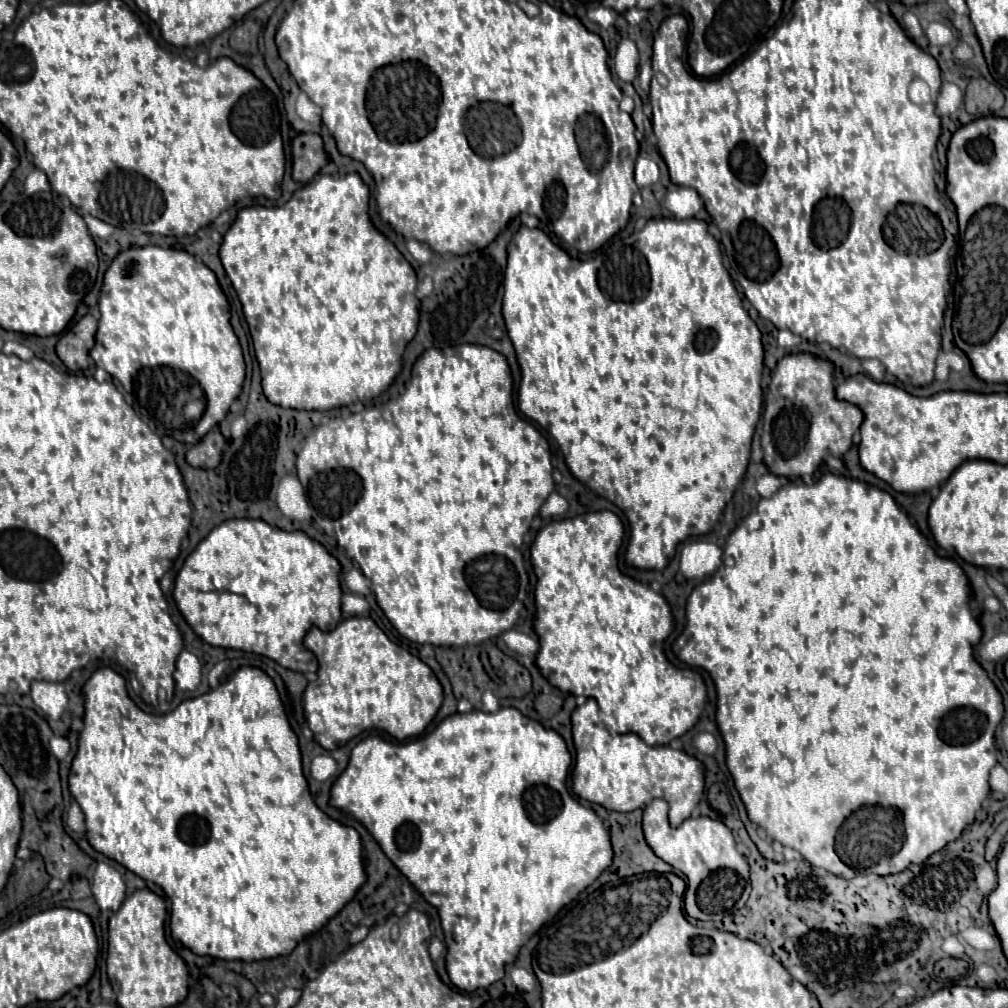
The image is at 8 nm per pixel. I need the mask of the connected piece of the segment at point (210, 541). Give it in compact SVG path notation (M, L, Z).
M226 520L224 524L216 526L200 544L198 548L184 560L182 570L176 576L176 586L174 586L174 602L178 606L178 610L182 612L182 616L186 618L186 622L190 624L190 628L210 646L216 648L232 648L232 650L244 650L244 652L252 652L252 654L260 654L260 656L268 656L274 662L278 662L280 666L294 670L294 672L316 672L318 664L316 664L316 656L312 656L312 652L308 652L306 648L302 648L302 640L306 636L306 632L316 626L316 628L334 628L340 622L340 598L342 598L342 590L340 590L340 578L338 578L338 570L340 564L334 556L330 556L326 552L326 548L322 544L318 544L316 540L310 540L304 532L284 532L280 528L272 528L262 520Z

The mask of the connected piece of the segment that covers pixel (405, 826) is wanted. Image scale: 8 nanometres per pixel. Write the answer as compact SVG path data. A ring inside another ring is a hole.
M502 708L494 714L472 710L466 714L452 714L444 718L430 734L420 736L410 742L388 742L380 736L364 738L356 744L350 754L346 770L330 788L330 806L354 816L372 838L380 844L382 852L392 860L392 864L408 878L416 892L428 902L434 904L440 916L444 942L446 942L446 972L450 982L464 990L474 992L478 988L488 988L504 976L506 964L512 964L518 956L518 950L544 926L552 920L568 902L572 902L586 886L590 886L608 864L612 864L612 848L608 848L608 830L592 808L582 806L566 788L566 774L572 758L566 748L566 742L554 732L544 730L542 724L522 716L516 708Z

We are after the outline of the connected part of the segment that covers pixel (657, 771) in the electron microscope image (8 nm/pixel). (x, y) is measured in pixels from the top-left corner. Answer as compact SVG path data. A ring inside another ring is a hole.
M592 698L572 712L572 738L576 748L572 790L576 796L600 804L610 812L632 812L644 808L654 798L664 798L670 806L672 828L690 818L692 810L698 806L704 790L702 764L670 746L652 748L636 734L610 734L604 728Z

